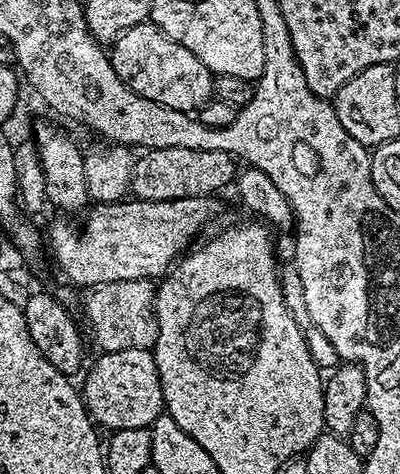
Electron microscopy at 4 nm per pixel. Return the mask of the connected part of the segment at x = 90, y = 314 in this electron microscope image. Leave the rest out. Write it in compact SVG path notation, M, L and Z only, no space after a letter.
M152 279L111 281L92 288L85 299L85 319L102 352L151 349L157 344L157 317L153 313L155 283Z

